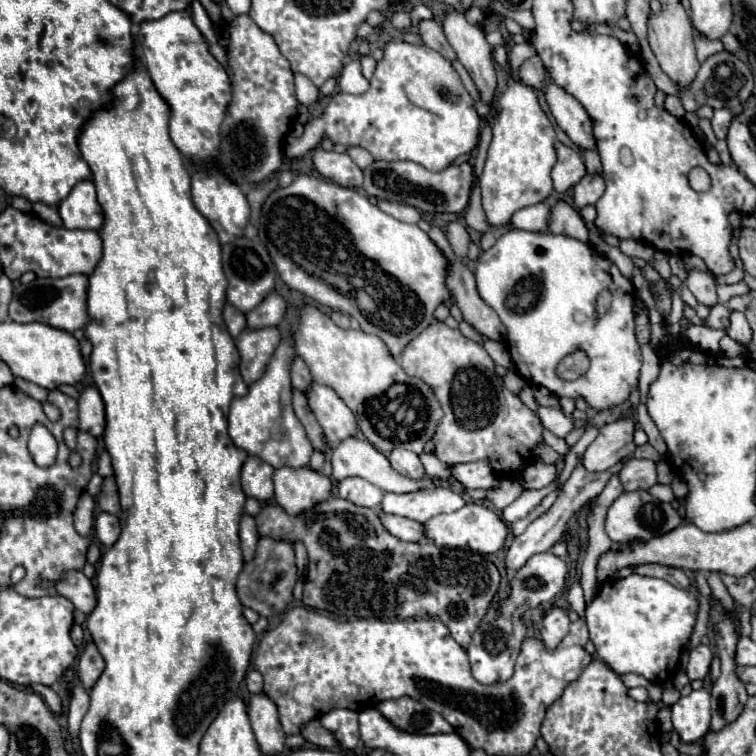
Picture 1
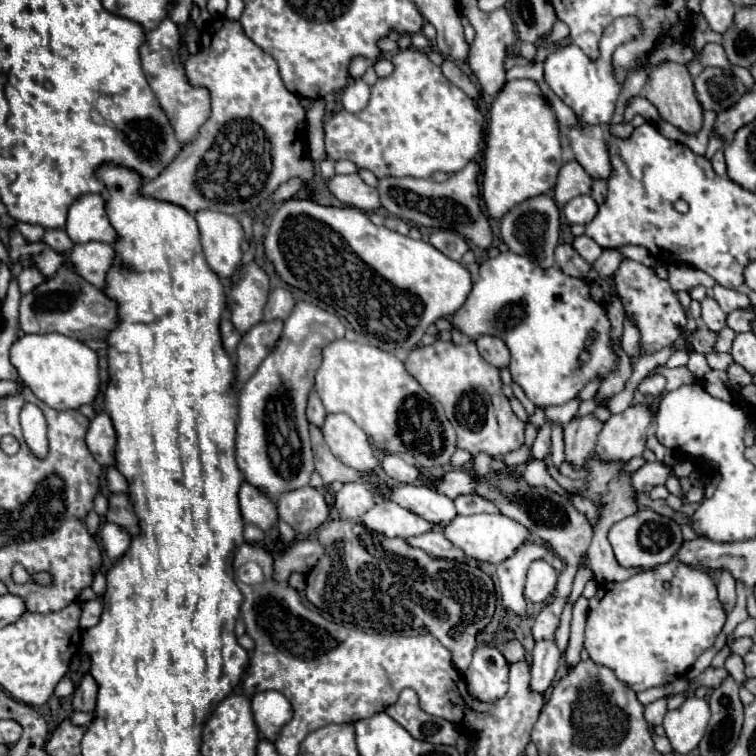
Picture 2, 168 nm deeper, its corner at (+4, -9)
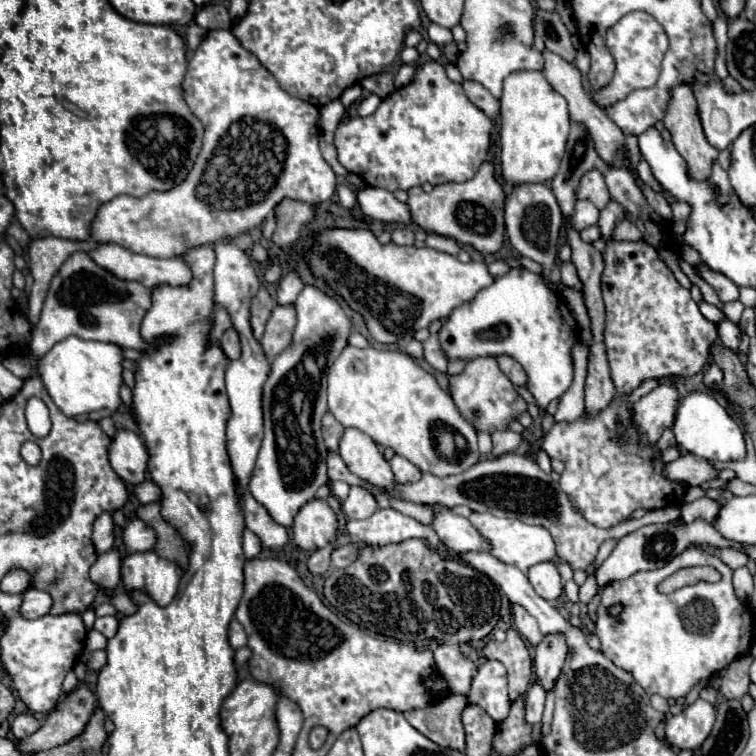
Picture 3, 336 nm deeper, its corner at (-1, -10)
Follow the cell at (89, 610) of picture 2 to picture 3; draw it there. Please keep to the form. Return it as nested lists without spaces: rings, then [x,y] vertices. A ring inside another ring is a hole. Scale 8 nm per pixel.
[[[103,616],[103,618],[97,618],[97,620],[95,620],[93,628],[99,630],[103,636],[111,638],[111,636],[115,636],[115,632],[117,632],[117,624],[119,624],[119,618],[117,618],[117,616]]]

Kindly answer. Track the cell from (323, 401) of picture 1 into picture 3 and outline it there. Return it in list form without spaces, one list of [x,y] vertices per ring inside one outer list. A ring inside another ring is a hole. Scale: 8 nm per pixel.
[[[345,428],[339,440],[339,454],[347,468],[363,480],[369,480],[381,488],[391,488],[395,484],[389,462],[383,458],[373,438],[365,432],[357,428]]]

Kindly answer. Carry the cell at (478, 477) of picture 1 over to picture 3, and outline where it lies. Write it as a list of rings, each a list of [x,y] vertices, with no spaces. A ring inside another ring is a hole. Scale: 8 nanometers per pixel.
[[[511,430],[507,432],[495,432],[493,436],[493,450],[491,450],[491,456],[503,456],[507,452],[515,452],[521,444],[521,434],[515,434]]]

